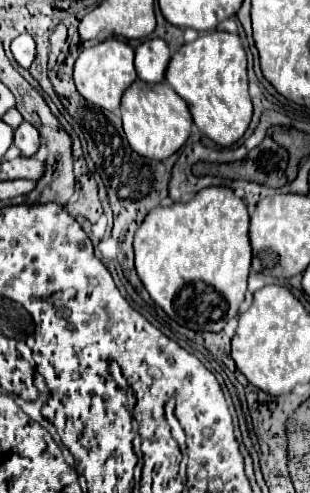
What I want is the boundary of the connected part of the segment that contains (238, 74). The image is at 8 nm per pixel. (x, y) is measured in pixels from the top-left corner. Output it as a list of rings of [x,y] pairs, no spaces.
[[[211,31],[211,33],[205,33],[205,35],[197,37],[193,43],[185,43],[171,57],[165,79],[187,101],[195,125],[211,141],[215,141],[221,147],[229,147],[243,137],[243,133],[249,127],[251,115],[253,115],[253,105],[251,105],[251,97],[249,97],[249,91],[247,91],[247,55],[245,55],[245,49],[243,49],[241,39],[239,39],[237,33]]]

